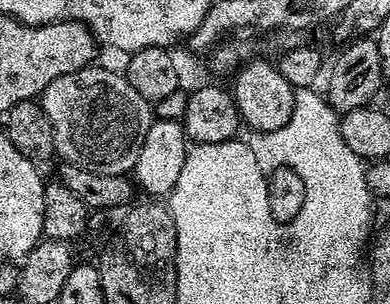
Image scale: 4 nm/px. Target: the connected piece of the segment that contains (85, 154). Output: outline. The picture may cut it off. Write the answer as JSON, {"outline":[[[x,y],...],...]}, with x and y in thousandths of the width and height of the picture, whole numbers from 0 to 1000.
{"outline":[[[231,214],[195,240],[151,250],[103,309],[100,336],[136,408],[144,507],[174,539],[249,572],[318,579],[338,566],[369,480],[387,401],[395,395],[390,342],[336,280],[318,243]]]}

